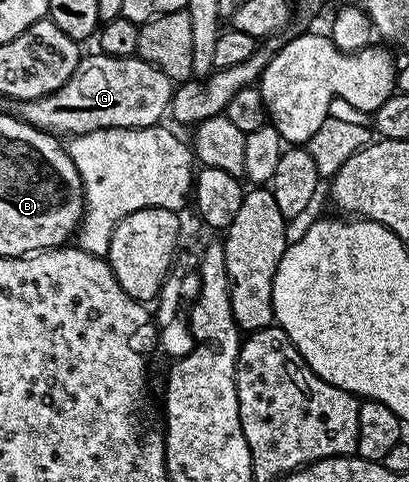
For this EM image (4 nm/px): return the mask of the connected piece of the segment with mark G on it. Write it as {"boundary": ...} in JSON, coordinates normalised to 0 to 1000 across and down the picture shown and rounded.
{"boundary":[[[203,114],[193,122],[186,145],[147,187],[137,187],[115,199],[100,199],[86,207],[46,207],[39,216],[39,239],[61,257],[76,257],[81,266],[98,266],[125,278],[149,278],[161,286],[203,282],[225,270],[254,270],[257,266],[372,266],[389,255],[399,239],[408,239],[416,203],[421,197],[421,170],[381,137],[340,124],[335,116],[230,116]]]}

